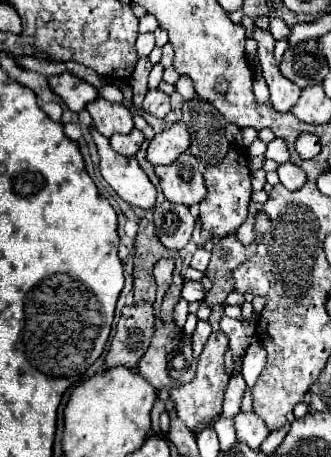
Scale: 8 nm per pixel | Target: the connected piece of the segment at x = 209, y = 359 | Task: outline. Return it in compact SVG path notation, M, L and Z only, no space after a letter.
M220 330L220 332L212 332L212 336L208 338L200 358L198 358L198 366L196 366L196 374L188 384L180 384L180 386L172 386L170 388L170 398L176 404L176 414L178 418L194 432L194 428L200 422L210 422L214 420L220 410L222 410L222 400L224 400L224 388L228 384L228 376L224 372L224 354L228 350L228 336Z

